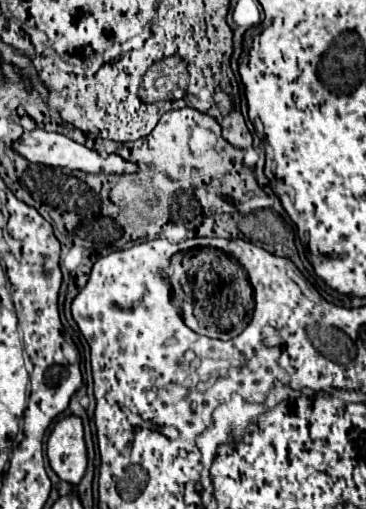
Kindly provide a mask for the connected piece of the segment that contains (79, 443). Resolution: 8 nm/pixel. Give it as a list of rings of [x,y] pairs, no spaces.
[[[64,418],[52,428],[48,444],[46,444],[46,454],[48,454],[52,470],[62,480],[72,484],[80,482],[88,464],[84,428],[80,418]]]

